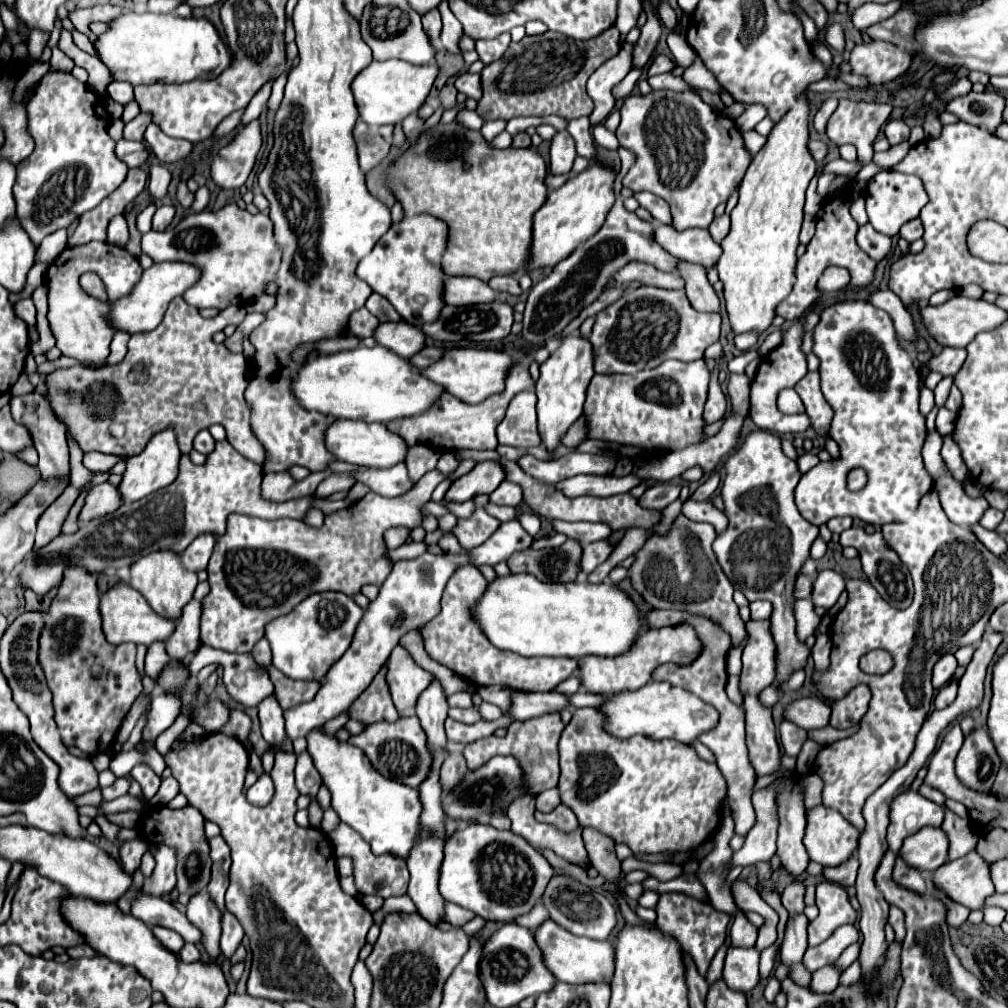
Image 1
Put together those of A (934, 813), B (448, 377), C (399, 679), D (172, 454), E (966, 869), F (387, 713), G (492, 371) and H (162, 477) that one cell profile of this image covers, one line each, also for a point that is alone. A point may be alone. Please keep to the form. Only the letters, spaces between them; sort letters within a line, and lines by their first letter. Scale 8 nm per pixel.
A
B G
C
D H
E
F

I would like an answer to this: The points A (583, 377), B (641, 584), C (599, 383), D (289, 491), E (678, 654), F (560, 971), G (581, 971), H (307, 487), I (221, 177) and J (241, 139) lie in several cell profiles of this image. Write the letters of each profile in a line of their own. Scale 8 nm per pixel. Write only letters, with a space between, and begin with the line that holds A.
A
B
C
D H
E
F G
I J

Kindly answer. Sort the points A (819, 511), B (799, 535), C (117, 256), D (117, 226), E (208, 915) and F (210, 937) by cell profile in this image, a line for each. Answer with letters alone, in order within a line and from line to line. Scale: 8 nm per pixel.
A
B
C
D
E F

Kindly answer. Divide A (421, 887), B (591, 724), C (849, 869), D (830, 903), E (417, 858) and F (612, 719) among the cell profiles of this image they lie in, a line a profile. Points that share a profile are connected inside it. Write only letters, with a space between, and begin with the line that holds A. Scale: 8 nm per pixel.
A E
B
C
D
F

